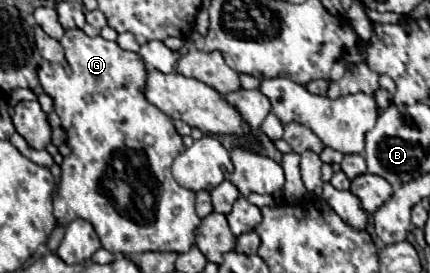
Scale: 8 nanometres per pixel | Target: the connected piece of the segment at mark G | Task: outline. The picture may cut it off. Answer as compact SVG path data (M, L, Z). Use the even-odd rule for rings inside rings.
M70 29L60 39L68 69L62 65L44 65L38 69L38 79L48 97L54 101L54 111L66 131L66 143L72 153L60 165L60 181L54 191L54 217L66 227L76 217L94 225L102 247L114 255L136 255L144 251L176 251L186 253L196 243L200 217L196 215L196 193L184 189L172 177L172 161L186 147L172 119L160 113L146 97L148 69L140 55L124 51L116 41L106 41L100 35L88 37L82 29Z

